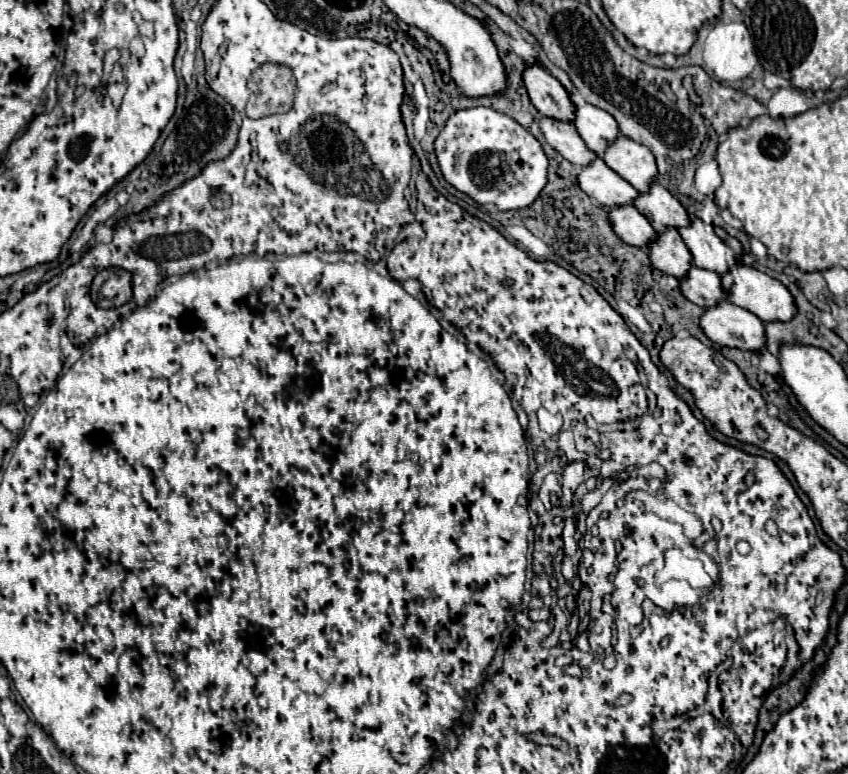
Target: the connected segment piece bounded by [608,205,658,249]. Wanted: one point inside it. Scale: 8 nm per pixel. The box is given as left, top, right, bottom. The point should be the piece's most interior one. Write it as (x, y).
(633, 228)

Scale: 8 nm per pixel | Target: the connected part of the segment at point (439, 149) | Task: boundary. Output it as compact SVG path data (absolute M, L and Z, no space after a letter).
M488 107L454 113L436 139L436 157L446 181L476 203L494 203L500 211L524 209L546 187L548 157L536 137L504 113Z

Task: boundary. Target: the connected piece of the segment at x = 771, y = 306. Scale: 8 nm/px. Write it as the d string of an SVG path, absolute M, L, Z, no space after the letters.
M738 265L734 271L722 275L722 285L726 291L726 299L738 307L748 309L750 313L758 315L764 323L770 321L790 321L794 317L794 297L792 293L774 277L746 265Z

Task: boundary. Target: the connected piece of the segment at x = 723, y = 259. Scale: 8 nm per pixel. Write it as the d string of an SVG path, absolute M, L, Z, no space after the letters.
M692 215L692 225L686 229L678 229L684 243L688 245L694 265L700 269L726 273L730 265L736 265L740 261L744 249L742 243L734 237L730 237L724 229L706 225L698 217Z

